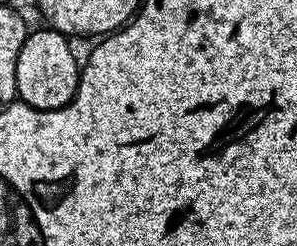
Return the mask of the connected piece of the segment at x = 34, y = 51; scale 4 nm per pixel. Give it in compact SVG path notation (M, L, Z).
M53 29L45 30L31 30L20 49L20 57L16 57L17 98L37 111L55 111L67 107L78 92L80 59L74 56L67 36Z

